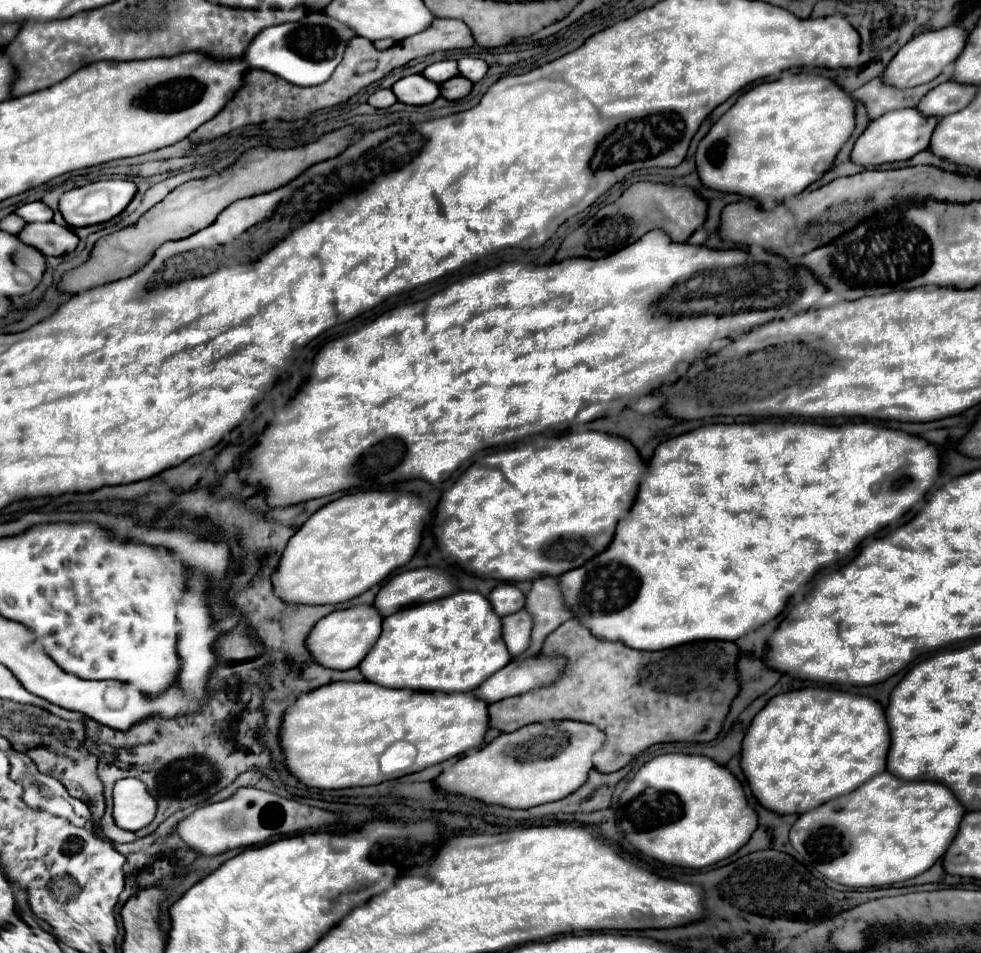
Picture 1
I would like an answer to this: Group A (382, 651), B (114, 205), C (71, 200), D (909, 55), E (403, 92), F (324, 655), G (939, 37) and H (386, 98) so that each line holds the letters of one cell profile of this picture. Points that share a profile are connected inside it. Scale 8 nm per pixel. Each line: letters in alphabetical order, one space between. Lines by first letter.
A
B C
D G
E
F
H

